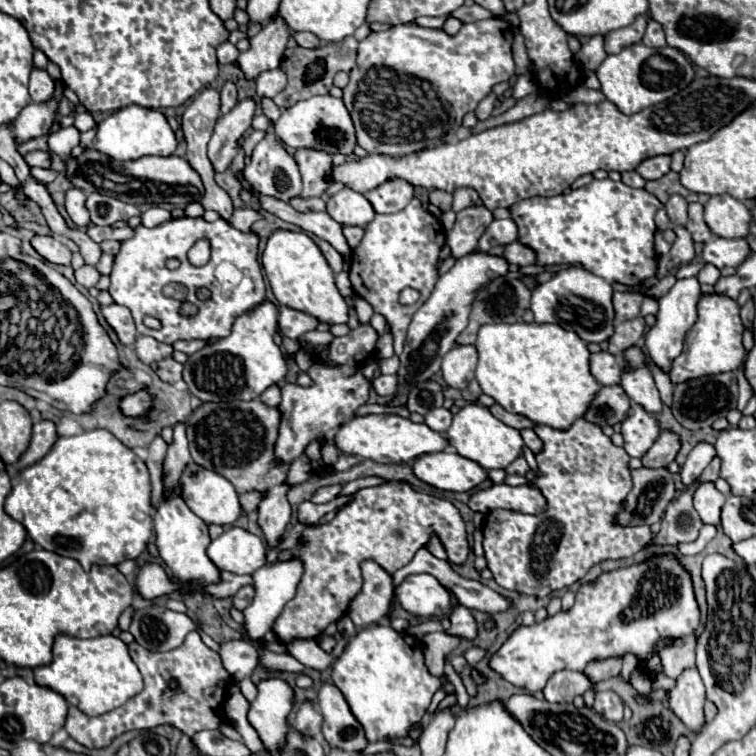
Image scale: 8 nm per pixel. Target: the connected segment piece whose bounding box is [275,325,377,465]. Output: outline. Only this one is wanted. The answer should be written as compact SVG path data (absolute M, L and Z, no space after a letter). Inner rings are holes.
M359 325L345 337L335 337L331 343L331 357L327 363L315 361L311 365L311 387L301 387L285 383L281 387L281 423L279 437L275 441L275 461L279 465L289 465L303 455L307 443L319 435L327 435L333 441L341 423L349 421L355 411L367 403L371 383L361 375L361 365L375 353L377 333L371 325Z

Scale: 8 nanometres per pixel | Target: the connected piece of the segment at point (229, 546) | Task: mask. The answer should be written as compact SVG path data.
M233 527L211 541L207 555L209 559L221 569L237 575L255 573L259 567L265 565L265 543L261 537Z

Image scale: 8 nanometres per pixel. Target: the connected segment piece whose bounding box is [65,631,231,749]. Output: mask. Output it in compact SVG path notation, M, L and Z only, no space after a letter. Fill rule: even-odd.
M197 631L189 633L185 643L177 649L171 649L171 651L165 651L165 653L153 653L153 651L147 651L145 647L141 647L137 641L129 643L129 655L131 659L137 663L143 679L145 679L145 689L131 697L125 705L113 709L113 711L107 711L103 715L97 715L97 717L89 717L85 715L83 711L79 711L77 707L69 707L69 715L67 715L67 723L65 723L65 731L77 741L81 743L83 747L87 749L101 749L101 747L107 747L111 745L111 741L115 737L119 737L121 733L125 731L133 731L133 729L155 729L159 725L171 725L171 727L177 727L183 735L193 735L201 729L217 729L221 723L223 723L223 703L225 703L225 695L227 695L227 687L231 683L231 675L223 669L221 665L221 657L209 649ZM171 681L177 681L179 683L179 689L171 689Z

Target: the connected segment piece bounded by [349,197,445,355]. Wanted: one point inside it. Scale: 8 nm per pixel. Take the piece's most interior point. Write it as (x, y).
(400, 250)

